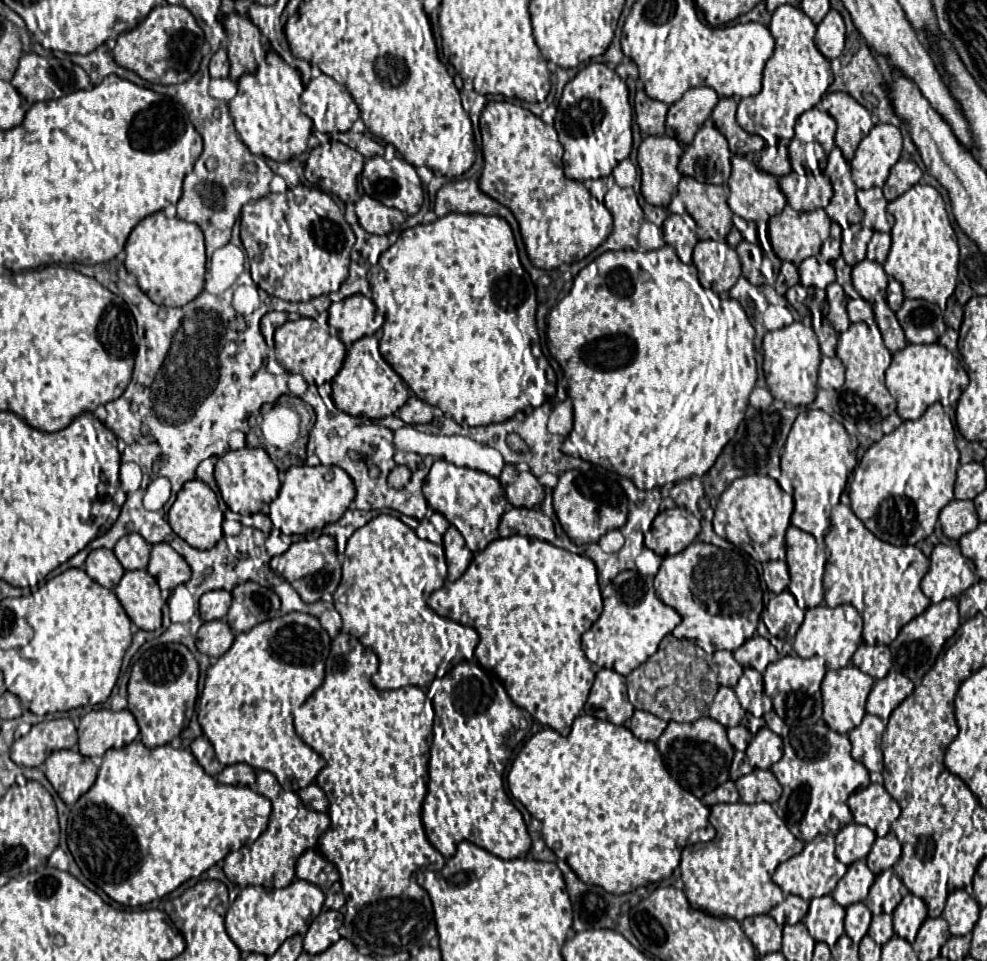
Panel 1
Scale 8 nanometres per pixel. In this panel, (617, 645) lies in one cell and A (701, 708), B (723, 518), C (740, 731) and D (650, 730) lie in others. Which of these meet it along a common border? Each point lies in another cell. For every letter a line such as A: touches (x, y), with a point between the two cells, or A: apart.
A: touches (650, 655)
B: apart
C: apart
D: apart

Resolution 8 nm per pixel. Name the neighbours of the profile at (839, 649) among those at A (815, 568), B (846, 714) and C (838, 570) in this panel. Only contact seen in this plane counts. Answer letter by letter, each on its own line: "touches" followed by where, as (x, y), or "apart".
A: touches (813, 606)
B: touches (839, 668)
C: touches (854, 608)

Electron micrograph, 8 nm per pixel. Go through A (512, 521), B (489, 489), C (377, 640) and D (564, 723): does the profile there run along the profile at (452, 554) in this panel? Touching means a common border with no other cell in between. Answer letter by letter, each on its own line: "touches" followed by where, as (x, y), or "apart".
A: apart
B: touches (462, 538)
C: touches (446, 562)
D: touches (463, 572)

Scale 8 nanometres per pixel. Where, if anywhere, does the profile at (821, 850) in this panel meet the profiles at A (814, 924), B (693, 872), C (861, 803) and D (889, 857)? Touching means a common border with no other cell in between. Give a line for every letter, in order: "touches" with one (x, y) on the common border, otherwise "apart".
A: touches (819, 896)
B: touches (779, 864)
C: apart
D: apart

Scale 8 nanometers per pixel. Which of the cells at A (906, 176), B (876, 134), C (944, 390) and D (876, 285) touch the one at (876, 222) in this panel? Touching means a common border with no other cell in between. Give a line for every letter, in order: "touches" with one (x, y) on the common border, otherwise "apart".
A: touches (884, 195)
B: touches (870, 187)
C: apart
D: apart

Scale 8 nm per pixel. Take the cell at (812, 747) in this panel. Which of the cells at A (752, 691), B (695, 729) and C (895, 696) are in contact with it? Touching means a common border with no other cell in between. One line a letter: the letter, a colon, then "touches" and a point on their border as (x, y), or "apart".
A: apart
B: apart
C: apart

